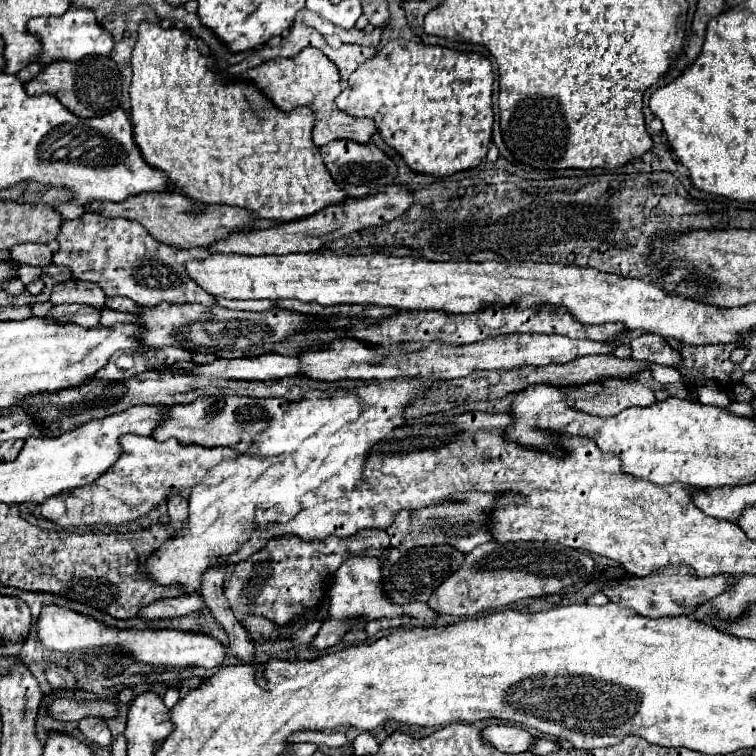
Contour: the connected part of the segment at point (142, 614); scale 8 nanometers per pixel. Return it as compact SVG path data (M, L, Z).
M201 593L199 595L181 595L175 599L157 599L145 607L139 609L137 617L139 619L173 619L173 617L183 617L183 615L191 615L193 611L197 611L203 605Z

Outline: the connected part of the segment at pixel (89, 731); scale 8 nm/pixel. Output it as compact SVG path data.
M81 719L79 729L89 741L99 743L99 745L111 745L111 731L105 725L105 721L101 721L101 719Z

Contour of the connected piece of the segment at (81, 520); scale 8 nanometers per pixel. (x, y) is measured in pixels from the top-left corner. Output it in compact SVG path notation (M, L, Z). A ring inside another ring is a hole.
M125 435L119 439L119 445L119 459L101 477L97 477L93 483L85 487L77 487L73 491L63 491L59 495L49 497L31 513L41 515L61 527L129 523L141 515L147 515L151 509L167 501L171 491L195 487L199 479L205 475L205 469L213 463L219 463L221 459L217 455L217 449L205 449L193 443L185 445L177 439L155 441L153 437Z

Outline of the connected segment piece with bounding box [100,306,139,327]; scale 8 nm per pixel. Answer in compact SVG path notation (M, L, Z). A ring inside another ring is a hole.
M107 306L101 307L102 315L100 325L110 327L117 323L137 323L138 317L131 313L122 313L109 309Z

